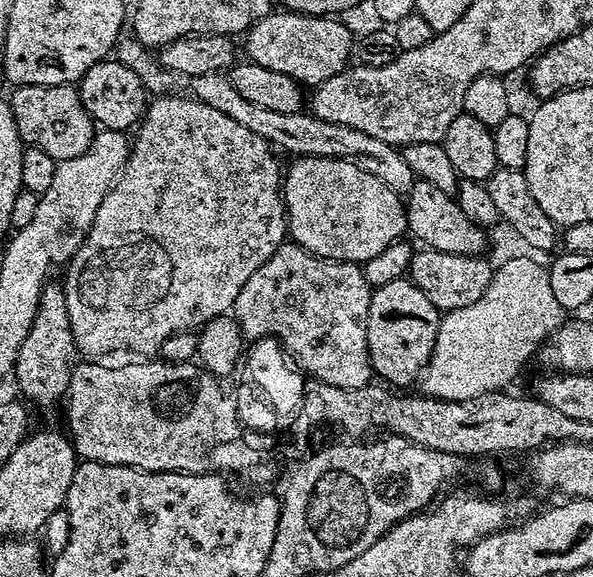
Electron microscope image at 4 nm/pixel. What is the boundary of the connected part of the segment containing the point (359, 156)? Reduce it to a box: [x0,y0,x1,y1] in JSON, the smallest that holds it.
[114,31,414,195]

